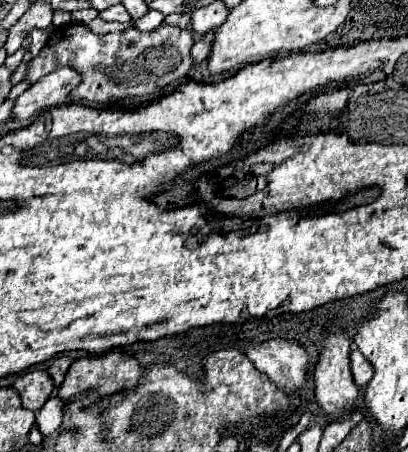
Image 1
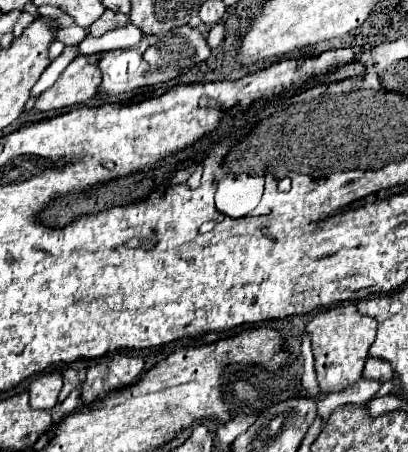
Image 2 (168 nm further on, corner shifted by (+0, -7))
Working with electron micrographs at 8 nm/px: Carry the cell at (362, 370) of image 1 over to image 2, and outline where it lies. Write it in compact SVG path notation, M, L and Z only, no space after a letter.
M368 357L362 377L372 379L372 381L388 381L388 379L392 379L392 367L390 367L390 363L386 363L382 359Z

